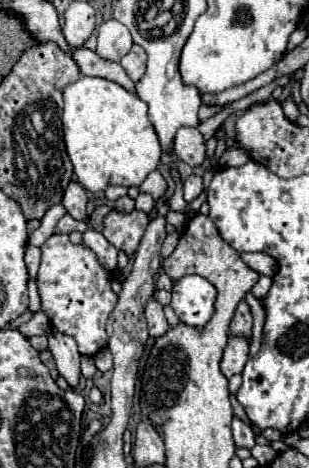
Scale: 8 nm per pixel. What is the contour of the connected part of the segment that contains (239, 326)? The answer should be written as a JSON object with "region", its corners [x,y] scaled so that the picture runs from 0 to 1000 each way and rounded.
{"region":[[[780,643],[767,652],[767,665],[748,682],[741,694],[741,716],[773,716],[773,720],[799,720],[812,729],[812,699],[819,699],[819,677],[806,665],[806,652],[793,643]]]}

